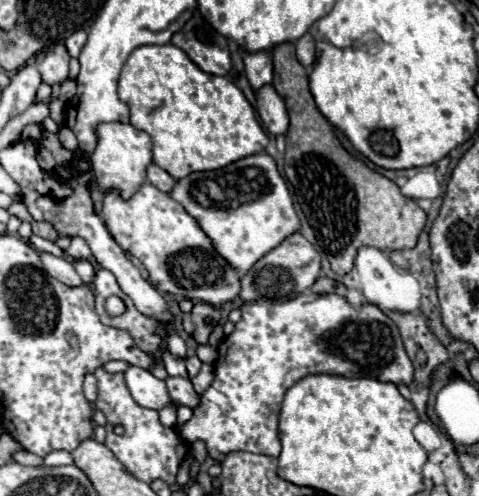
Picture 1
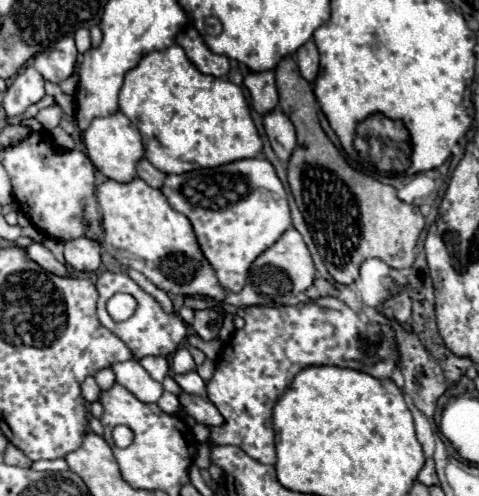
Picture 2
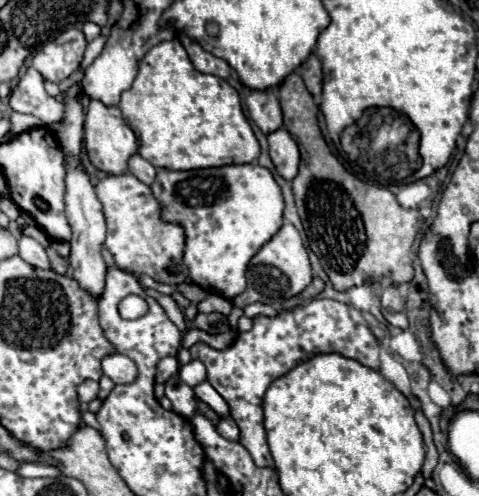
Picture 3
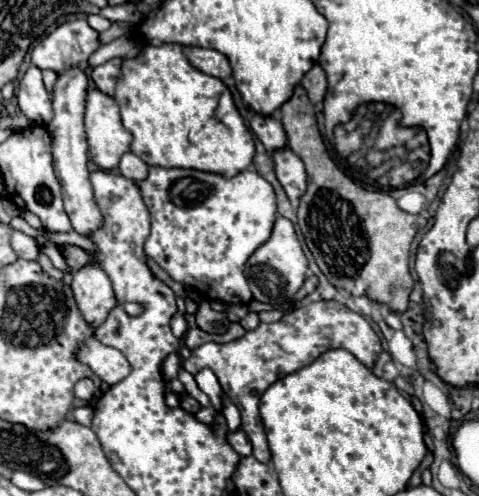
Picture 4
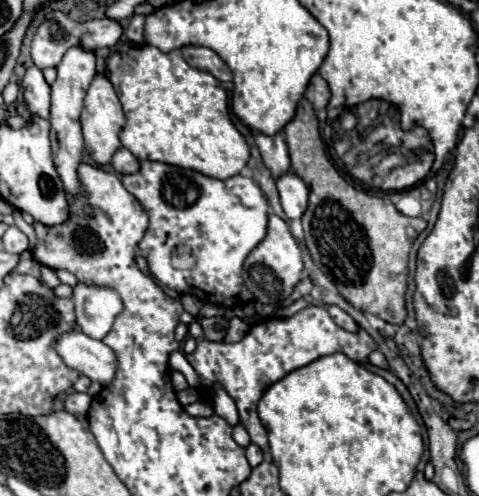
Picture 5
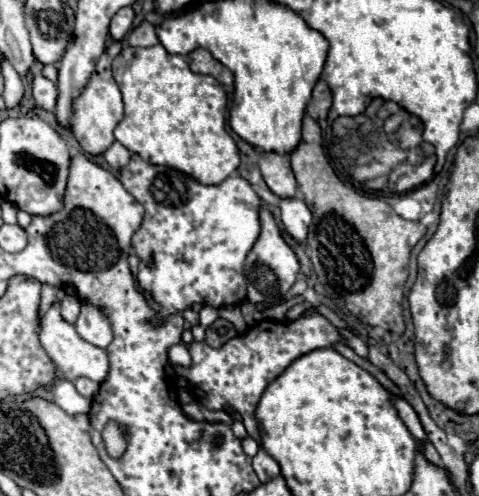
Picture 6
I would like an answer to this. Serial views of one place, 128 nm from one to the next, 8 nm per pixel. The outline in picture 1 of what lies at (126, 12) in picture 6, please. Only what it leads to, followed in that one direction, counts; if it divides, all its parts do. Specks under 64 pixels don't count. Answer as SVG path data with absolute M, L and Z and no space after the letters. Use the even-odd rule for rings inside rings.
M55 44L50 50L42 50L36 56L36 68L42 74L42 80L50 86L64 82L68 78L68 62L70 54L64 44Z

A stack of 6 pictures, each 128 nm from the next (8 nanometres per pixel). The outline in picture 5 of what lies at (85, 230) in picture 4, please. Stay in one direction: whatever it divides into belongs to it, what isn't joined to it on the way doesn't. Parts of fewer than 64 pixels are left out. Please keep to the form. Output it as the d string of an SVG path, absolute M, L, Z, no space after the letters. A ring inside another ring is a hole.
M74 46L66 52L62 62L58 64L58 78L52 84L52 106L50 106L50 124L52 124L52 154L54 154L54 164L56 170L64 182L64 188L68 194L80 192L80 182L76 176L76 168L82 160L82 150L84 150L84 140L80 132L80 110L82 110L82 100L86 96L86 90L96 74L96 52L86 50L82 46Z

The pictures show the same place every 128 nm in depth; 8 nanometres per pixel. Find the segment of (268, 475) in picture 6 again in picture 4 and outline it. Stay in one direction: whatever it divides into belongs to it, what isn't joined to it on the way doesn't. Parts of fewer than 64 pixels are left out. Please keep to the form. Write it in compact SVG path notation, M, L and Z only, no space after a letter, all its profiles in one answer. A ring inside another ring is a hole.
M242 430L230 432L230 434L228 434L228 442L232 444L232 448L234 448L240 456L250 456L250 454L252 454L252 444L250 444L250 440L246 438L246 434L244 434Z

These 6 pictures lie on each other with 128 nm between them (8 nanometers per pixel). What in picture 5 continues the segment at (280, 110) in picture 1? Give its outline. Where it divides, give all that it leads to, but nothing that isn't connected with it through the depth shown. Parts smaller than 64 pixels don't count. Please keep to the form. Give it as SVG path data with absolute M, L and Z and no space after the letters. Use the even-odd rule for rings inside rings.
M286 174L276 180L284 214L290 220L300 220L308 208L308 188L296 174Z

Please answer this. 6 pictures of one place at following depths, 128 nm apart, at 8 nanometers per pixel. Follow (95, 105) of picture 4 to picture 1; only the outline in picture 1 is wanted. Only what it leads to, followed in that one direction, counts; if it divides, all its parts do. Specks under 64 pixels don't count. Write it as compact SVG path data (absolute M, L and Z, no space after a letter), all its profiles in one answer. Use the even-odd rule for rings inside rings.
M104 122L96 128L98 144L96 150L90 154L92 170L96 174L98 184L108 188L122 190L124 198L130 198L138 186L146 180L146 166L152 162L152 140L146 132L134 128L132 124L124 122Z

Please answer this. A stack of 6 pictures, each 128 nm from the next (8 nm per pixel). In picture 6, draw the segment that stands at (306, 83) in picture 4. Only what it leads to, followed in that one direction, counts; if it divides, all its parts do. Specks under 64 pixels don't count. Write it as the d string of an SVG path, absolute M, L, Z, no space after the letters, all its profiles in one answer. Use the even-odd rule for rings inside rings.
M318 80L312 92L312 100L308 104L308 112L316 114L318 118L326 118L330 106L332 106L332 92L324 80Z

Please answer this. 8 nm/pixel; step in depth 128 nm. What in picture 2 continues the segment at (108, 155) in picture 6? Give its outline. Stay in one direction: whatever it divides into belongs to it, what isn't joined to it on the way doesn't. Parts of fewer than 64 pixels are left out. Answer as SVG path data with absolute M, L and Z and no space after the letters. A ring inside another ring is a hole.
M142 158L142 160L138 162L138 166L136 166L136 176L142 178L142 180L144 180L146 184L150 184L152 188L160 188L162 182L164 182L164 178L166 178L166 174L160 172L160 170L156 170L146 158Z

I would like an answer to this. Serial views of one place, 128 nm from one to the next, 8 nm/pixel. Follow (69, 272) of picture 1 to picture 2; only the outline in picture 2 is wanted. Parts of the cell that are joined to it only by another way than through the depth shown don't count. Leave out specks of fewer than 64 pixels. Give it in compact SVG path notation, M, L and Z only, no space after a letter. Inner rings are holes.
M32 242L28 248L26 248L26 254L30 260L34 260L36 264L40 264L44 270L56 274L56 276L66 276L66 266L62 266L48 248L44 248L40 242Z

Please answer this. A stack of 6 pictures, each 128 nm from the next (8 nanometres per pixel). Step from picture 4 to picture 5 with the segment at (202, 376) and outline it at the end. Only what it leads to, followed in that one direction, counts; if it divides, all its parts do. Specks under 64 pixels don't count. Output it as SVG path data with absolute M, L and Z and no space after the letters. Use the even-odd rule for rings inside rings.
M216 384L216 396L214 396L214 412L218 416L222 416L224 420L228 420L230 426L236 426L240 422L238 418L238 410L236 410L236 404L234 400L222 390L220 384Z

